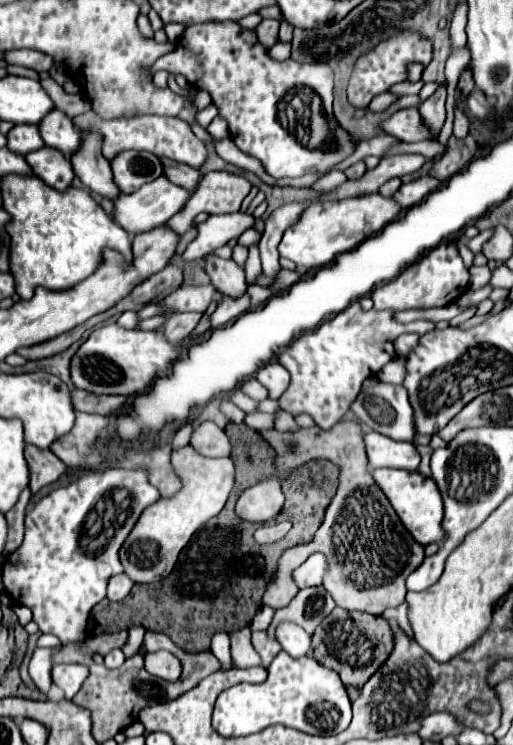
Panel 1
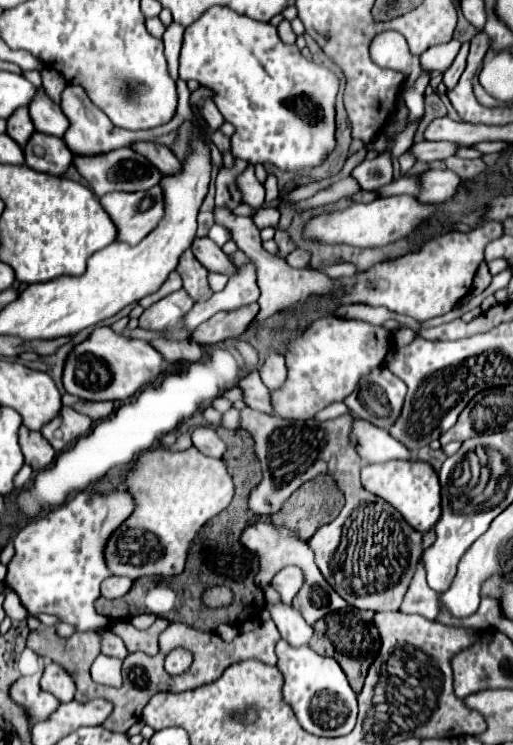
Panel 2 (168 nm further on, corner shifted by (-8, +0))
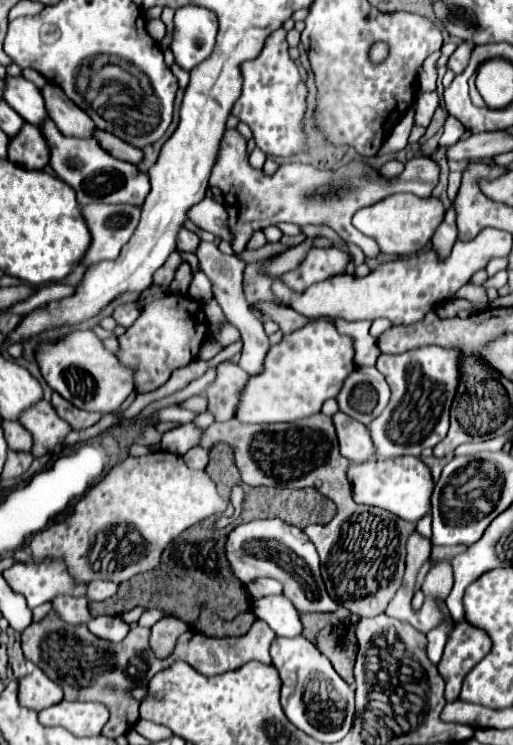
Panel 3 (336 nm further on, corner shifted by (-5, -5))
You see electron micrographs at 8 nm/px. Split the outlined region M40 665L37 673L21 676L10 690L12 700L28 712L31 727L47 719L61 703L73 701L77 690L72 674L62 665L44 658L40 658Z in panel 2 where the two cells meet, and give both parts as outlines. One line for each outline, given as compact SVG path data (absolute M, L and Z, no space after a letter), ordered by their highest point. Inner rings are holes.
M40 658L40 665L34 675L21 676L18 681L13 684L10 690L10 697L18 705L22 705L30 716L30 726L43 721L50 716L50 713L56 711L61 704L61 700L50 693L40 688L40 681L44 673L43 665L44 658Z
M45 661L44 673L40 681L40 688L53 693L61 703L70 703L74 700L77 684L72 674L59 663Z

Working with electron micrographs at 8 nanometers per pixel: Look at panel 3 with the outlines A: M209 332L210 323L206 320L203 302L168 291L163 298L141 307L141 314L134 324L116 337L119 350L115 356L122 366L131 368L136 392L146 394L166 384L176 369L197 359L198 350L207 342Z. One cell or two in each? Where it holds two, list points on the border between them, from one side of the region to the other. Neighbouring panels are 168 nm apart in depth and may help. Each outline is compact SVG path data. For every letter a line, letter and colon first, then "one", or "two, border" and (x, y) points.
A: one

